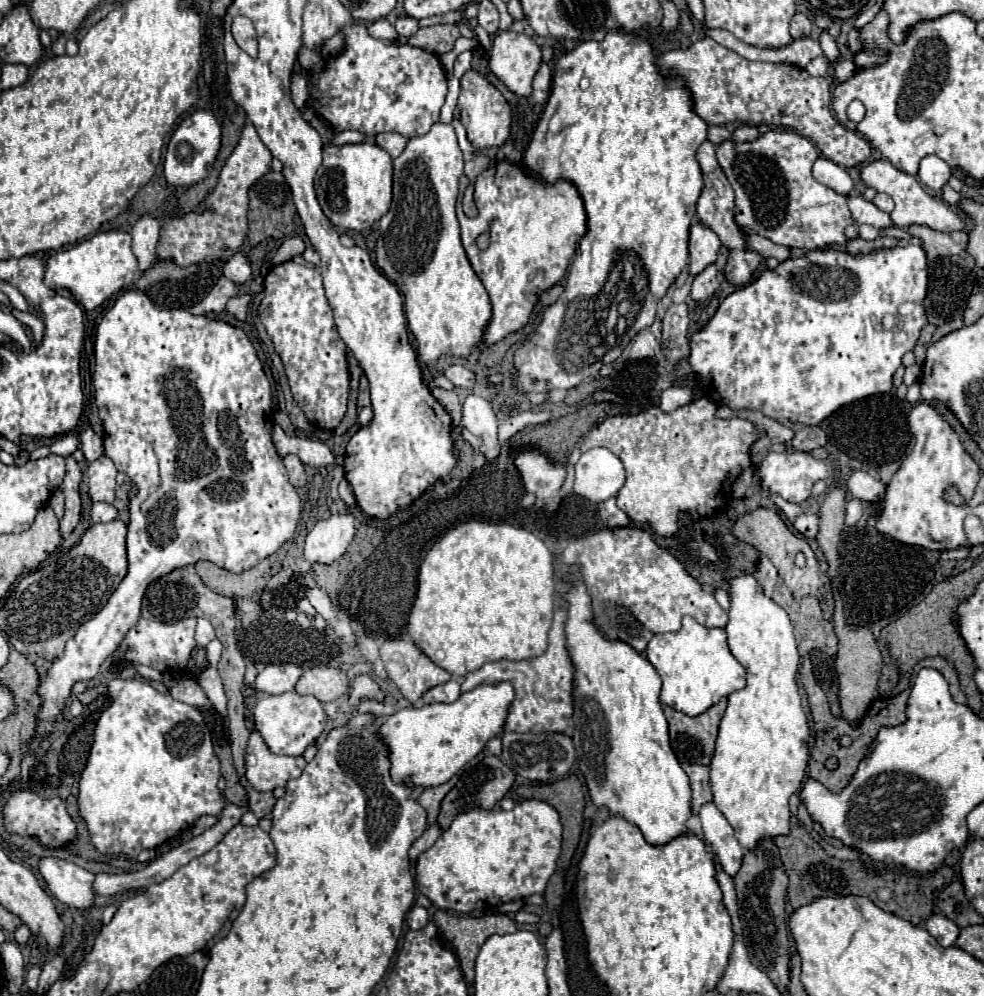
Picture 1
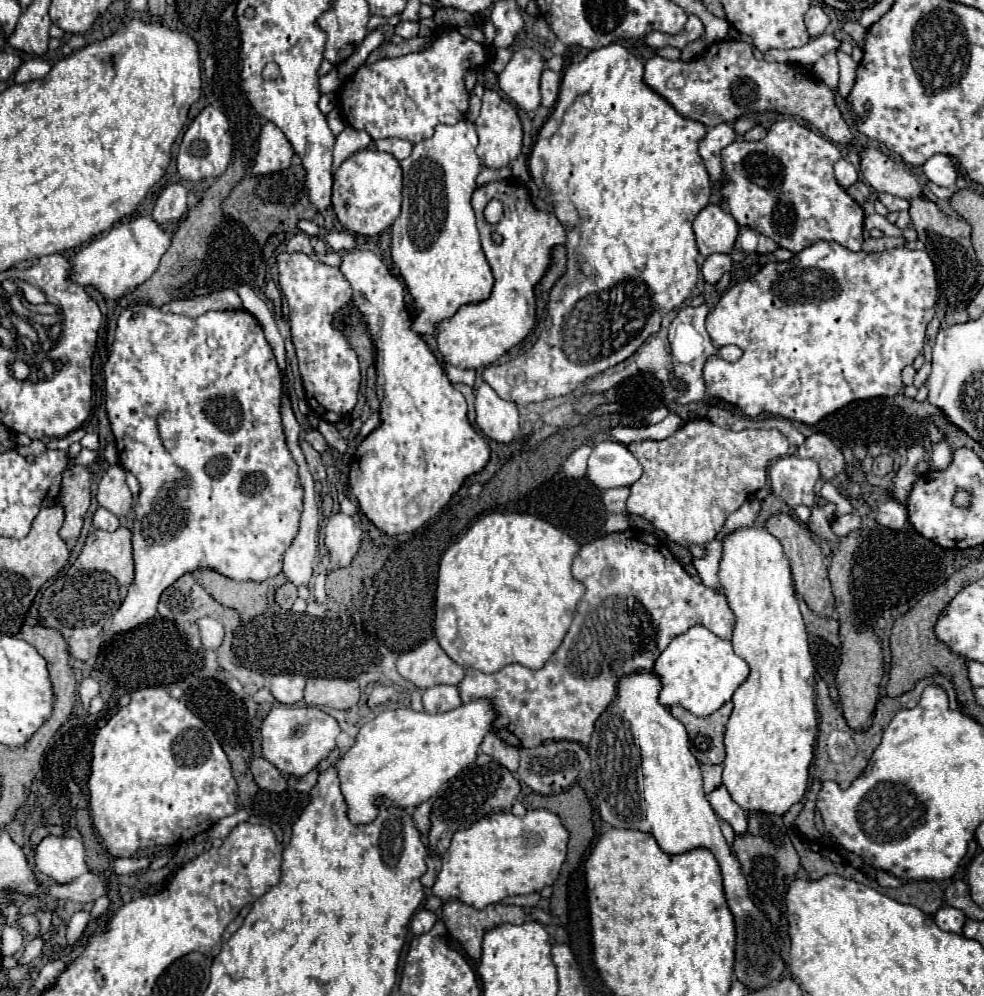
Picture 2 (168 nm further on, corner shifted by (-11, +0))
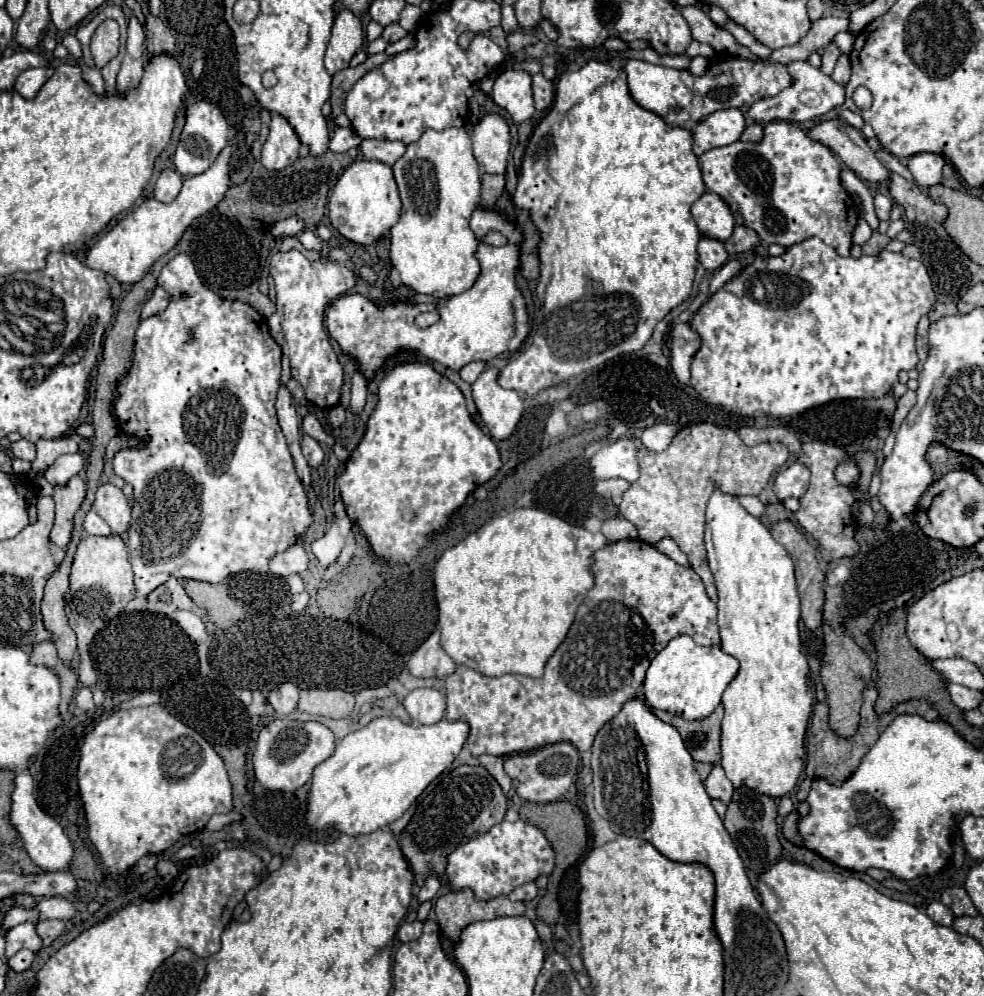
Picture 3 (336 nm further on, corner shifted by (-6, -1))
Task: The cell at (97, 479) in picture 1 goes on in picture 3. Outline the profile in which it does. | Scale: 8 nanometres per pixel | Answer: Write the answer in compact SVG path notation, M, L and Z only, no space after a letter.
M106 482L98 488L94 510L100 514L100 518L106 520L106 524L112 528L114 534L124 534L130 530L132 516L130 516L128 498L114 484Z

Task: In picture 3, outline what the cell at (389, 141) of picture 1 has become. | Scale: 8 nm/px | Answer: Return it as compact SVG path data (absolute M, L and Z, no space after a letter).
M362 140L360 152L364 154L366 160L378 160L388 166L392 166L402 154L406 146L402 142L392 142L392 140Z

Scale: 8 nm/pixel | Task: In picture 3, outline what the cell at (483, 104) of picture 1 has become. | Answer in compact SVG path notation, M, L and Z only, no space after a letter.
M500 114L484 116L472 132L472 148L478 166L486 174L504 174L510 152L510 130Z

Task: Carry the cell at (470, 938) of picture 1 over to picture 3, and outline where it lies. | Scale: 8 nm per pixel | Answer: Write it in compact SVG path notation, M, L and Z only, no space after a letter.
M464 888L440 896L434 902L434 910L442 932L456 942L468 924L478 920L492 920L498 916L522 916L526 906L524 902L512 902L508 896L476 900L472 890Z

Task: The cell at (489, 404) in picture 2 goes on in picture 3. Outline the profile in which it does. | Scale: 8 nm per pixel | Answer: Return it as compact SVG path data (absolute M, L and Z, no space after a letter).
M486 368L478 380L472 384L476 408L488 426L494 440L506 440L520 416L522 416L522 398L516 390L506 390L498 384L500 368Z

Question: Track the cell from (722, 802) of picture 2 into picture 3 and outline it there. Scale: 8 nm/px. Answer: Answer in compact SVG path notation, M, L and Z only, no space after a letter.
M716 764L710 772L710 776L704 780L704 786L706 786L706 792L710 798L720 798L724 804L728 804L732 800L732 792L734 792L734 786L732 782L726 778L724 774L724 768L720 764Z

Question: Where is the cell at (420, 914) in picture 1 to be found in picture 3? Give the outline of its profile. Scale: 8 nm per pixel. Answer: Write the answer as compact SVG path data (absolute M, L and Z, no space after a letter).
M416 920L416 922L412 922L412 924L404 922L404 924L398 928L396 938L398 938L400 942L412 942L412 940L416 940L420 934L422 934L422 922Z

